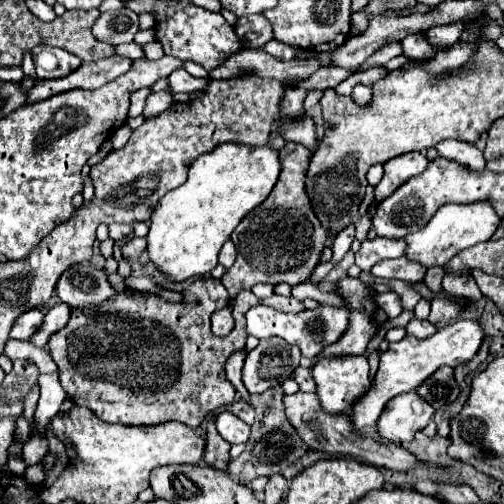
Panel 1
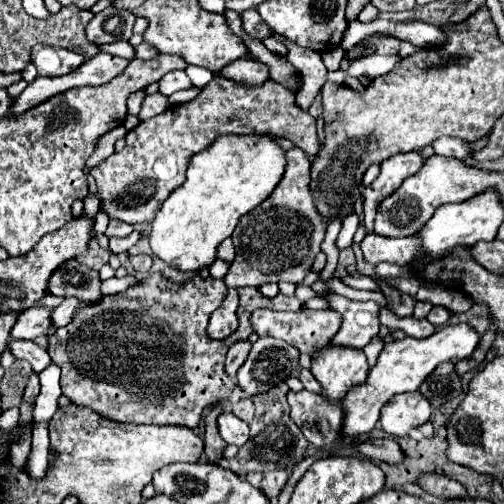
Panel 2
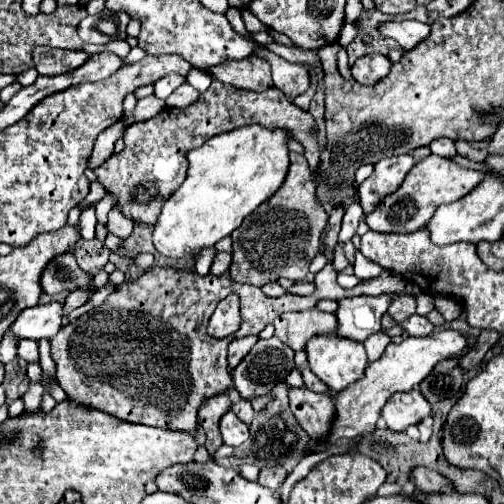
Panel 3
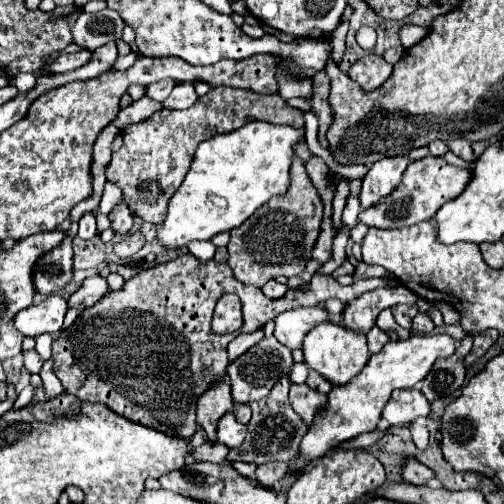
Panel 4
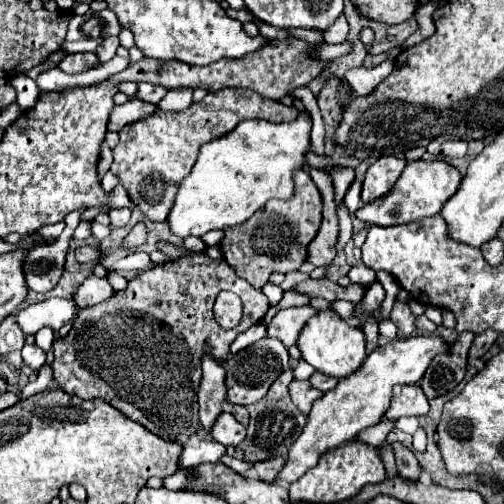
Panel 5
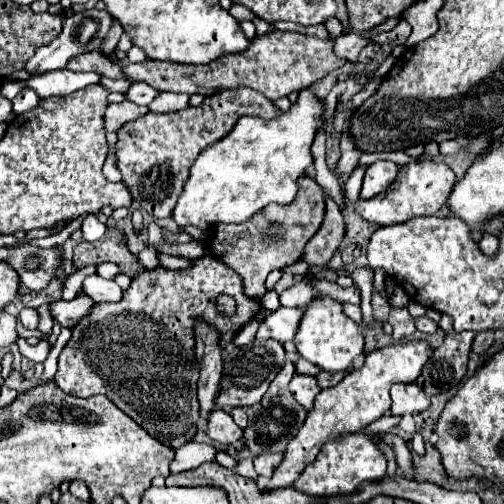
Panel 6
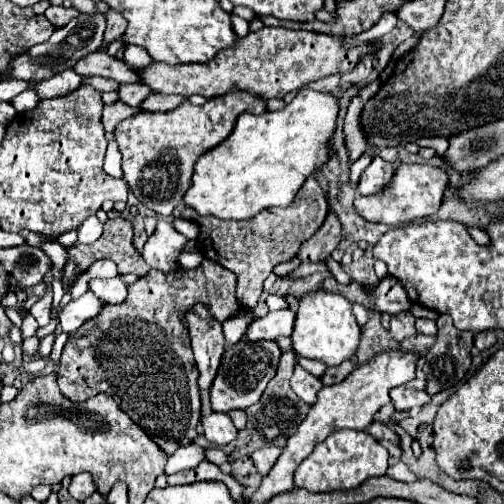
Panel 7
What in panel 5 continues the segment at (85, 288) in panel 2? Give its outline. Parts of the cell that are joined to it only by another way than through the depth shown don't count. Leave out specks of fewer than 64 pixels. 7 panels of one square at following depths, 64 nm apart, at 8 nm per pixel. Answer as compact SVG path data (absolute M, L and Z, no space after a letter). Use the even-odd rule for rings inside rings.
M86 208L74 210L70 212L64 222L66 228L64 232L48 246L44 248L34 248L28 256L28 264L26 268L26 280L28 280L28 288L34 292L50 292L52 288L58 286L62 274L64 274L64 264L66 264L66 254L70 248L70 238L74 236L74 230L80 222L82 212L86 212Z

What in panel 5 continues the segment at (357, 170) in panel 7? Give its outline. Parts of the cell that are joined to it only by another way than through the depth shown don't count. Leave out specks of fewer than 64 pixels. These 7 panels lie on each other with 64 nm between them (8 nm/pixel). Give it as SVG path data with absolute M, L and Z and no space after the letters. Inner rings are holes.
M354 182L352 186L350 186L350 190L348 190L348 194L346 194L346 198L344 198L344 206L346 206L346 210L348 210L348 214L352 216L358 208L360 208L360 190L362 190L362 184L360 182Z

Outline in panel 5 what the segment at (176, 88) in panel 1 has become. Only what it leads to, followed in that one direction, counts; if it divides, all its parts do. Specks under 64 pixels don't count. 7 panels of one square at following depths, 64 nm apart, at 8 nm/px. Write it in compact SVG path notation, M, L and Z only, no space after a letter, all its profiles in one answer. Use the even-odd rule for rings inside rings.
M138 84L138 96L136 96L136 98L144 100L144 102L154 102L154 104L158 104L158 102L166 96L166 92L168 92L168 88L164 88L164 86Z

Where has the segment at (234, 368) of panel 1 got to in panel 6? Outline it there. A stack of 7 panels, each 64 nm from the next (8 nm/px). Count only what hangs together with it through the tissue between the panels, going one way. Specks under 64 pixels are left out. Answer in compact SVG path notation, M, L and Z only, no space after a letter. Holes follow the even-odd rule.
M252 320L252 322L248 322L248 324L238 332L238 336L234 338L234 344L236 344L236 346L244 346L244 344L252 342L252 340L256 338L258 324L260 324L260 320Z

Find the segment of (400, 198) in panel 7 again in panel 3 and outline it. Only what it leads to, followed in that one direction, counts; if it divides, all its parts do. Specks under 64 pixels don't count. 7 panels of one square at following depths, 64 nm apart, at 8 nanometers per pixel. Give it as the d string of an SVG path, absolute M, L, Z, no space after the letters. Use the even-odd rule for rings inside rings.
M430 154L422 162L418 162L416 168L412 168L412 172L408 172L408 176L402 182L402 186L394 194L386 196L378 204L378 208L372 214L368 214L364 220L370 226L370 230L382 232L382 234L416 232L416 230L420 230L420 228L424 228L428 224L430 216L436 212L436 208L440 204L448 204L448 202L460 200L462 196L470 194L488 176L490 176L488 172L468 170L468 168L458 166L450 158L442 158L442 156Z

